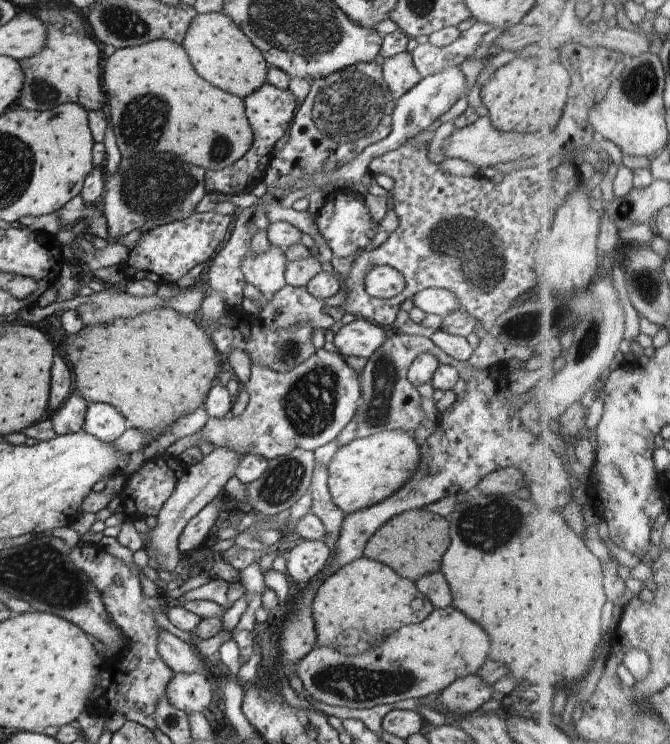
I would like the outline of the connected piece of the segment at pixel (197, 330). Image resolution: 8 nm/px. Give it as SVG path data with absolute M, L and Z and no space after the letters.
M171 307L153 309L132 320L114 320L106 326L84 326L77 334L64 336L64 356L68 354L70 366L74 366L76 390L89 403L111 404L128 422L128 427L139 428L146 436L157 439L174 422L194 412L205 400L217 382L222 367L226 365L213 340L206 336L193 316L180 314Z

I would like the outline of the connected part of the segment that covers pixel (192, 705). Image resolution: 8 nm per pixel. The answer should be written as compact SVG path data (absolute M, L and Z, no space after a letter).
M178 672L168 682L165 697L174 708L184 713L207 713L208 706L212 704L214 692L208 678L202 673Z

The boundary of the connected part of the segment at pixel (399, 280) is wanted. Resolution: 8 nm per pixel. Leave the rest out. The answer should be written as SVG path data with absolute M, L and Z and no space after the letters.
M376 265L365 278L365 291L371 296L389 299L406 288L405 277L389 265Z

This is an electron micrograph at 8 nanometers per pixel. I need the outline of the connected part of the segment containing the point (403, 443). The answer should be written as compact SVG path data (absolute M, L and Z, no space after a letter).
M407 432L373 433L367 437L357 437L339 448L328 466L330 500L348 515L362 508L370 508L400 490L420 466L420 448L413 434Z

